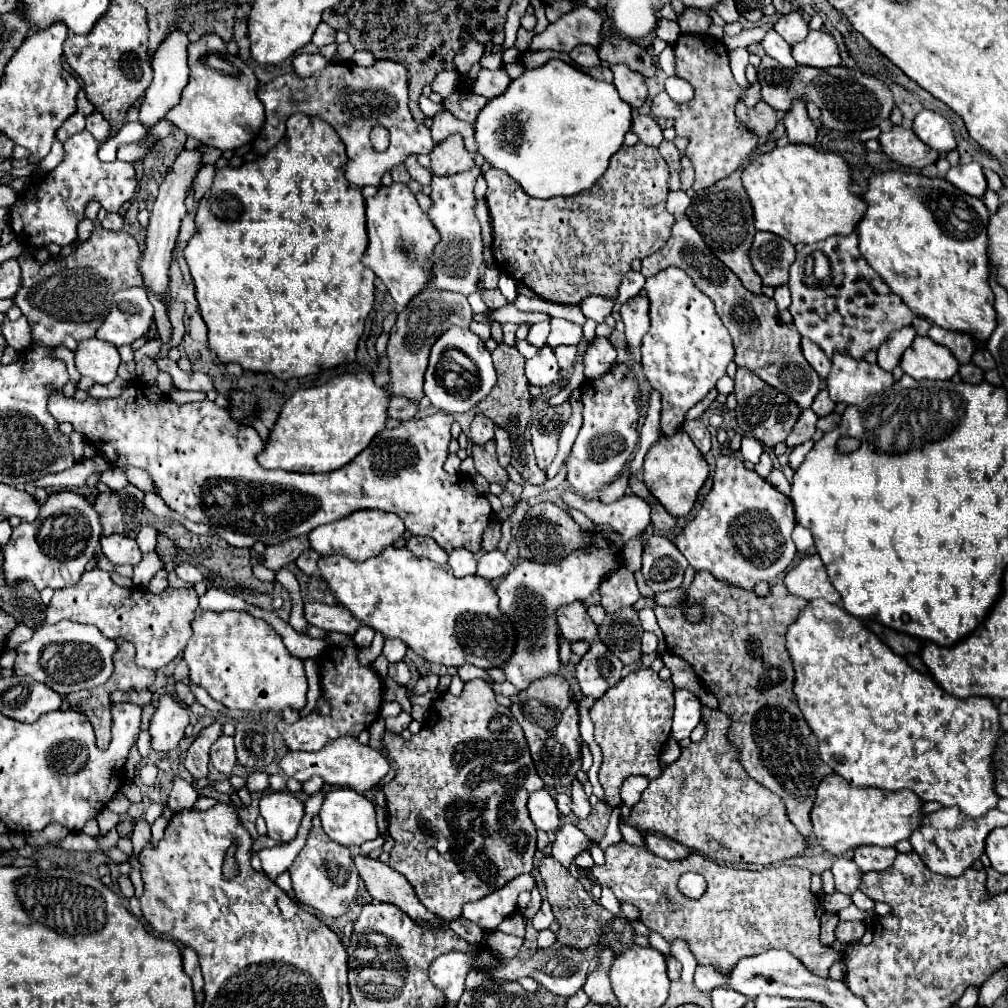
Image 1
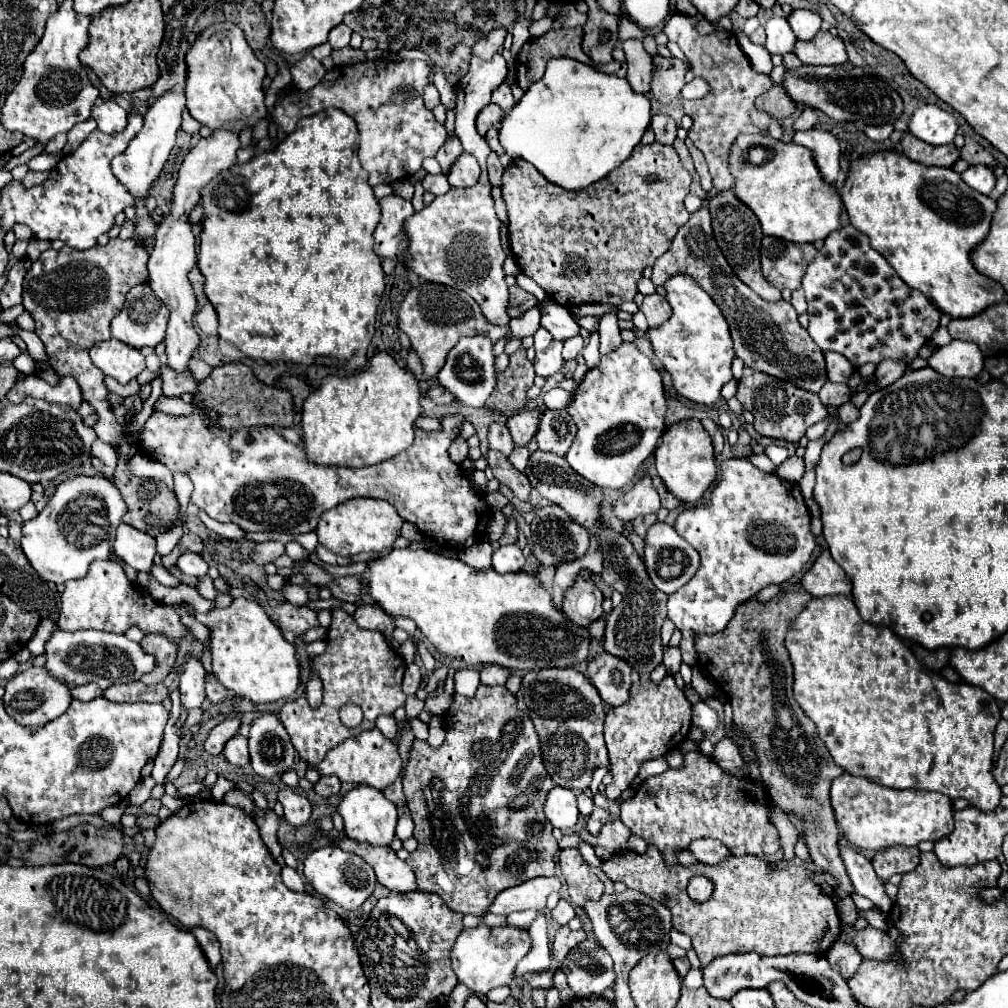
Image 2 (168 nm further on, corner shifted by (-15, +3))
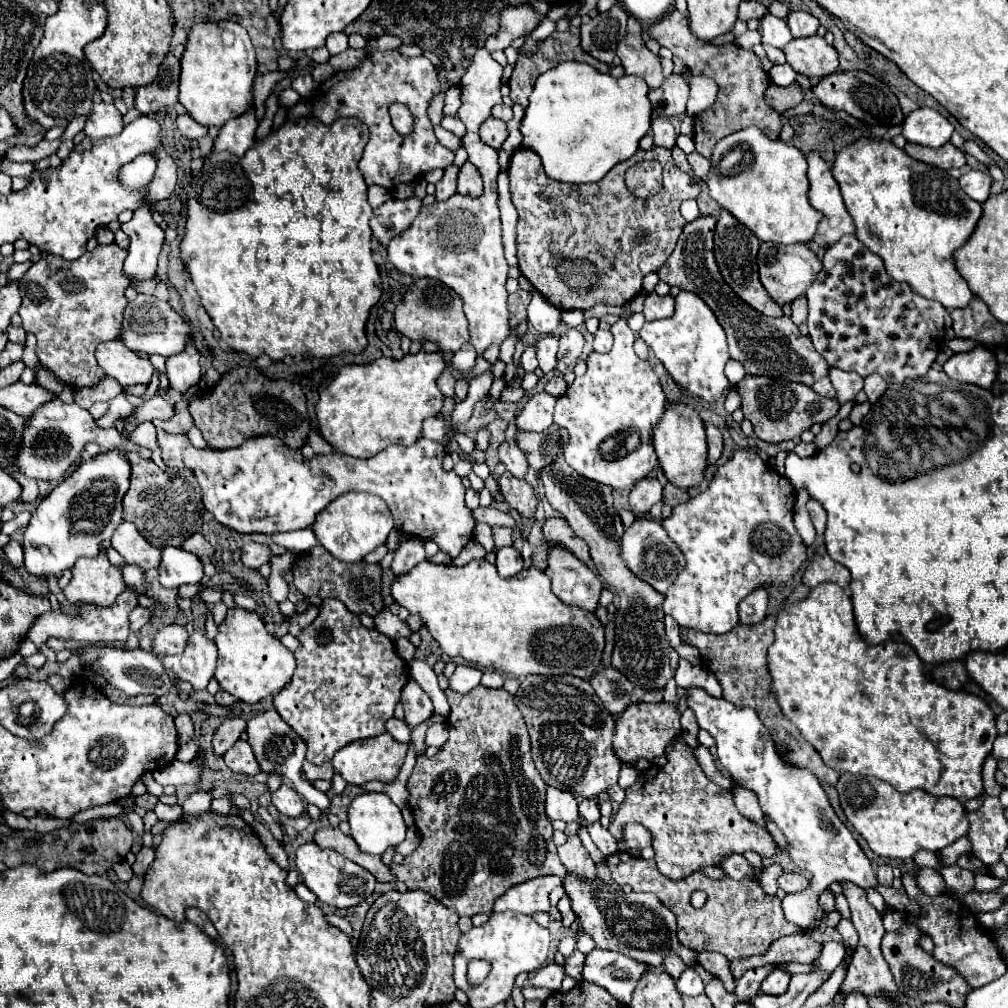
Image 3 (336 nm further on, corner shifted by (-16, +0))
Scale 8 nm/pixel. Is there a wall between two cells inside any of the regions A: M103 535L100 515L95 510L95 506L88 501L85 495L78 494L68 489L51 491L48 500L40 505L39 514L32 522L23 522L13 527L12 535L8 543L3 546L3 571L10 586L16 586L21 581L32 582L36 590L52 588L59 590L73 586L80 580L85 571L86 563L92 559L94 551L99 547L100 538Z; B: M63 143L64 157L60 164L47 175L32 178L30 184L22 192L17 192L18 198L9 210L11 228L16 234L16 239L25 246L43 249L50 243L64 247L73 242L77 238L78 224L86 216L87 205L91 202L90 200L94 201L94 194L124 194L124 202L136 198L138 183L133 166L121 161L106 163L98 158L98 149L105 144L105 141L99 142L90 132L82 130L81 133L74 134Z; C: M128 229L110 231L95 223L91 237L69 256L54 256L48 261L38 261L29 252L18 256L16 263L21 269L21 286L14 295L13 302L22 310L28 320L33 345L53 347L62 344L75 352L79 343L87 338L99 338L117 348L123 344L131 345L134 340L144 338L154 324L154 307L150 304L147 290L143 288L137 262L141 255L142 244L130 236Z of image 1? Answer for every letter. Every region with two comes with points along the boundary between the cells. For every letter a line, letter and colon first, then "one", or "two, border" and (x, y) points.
A: one
B: one
C: two, border (142, 287), (140, 285), (124, 287), (112, 296), (110, 309), (95, 331), (95, 336)

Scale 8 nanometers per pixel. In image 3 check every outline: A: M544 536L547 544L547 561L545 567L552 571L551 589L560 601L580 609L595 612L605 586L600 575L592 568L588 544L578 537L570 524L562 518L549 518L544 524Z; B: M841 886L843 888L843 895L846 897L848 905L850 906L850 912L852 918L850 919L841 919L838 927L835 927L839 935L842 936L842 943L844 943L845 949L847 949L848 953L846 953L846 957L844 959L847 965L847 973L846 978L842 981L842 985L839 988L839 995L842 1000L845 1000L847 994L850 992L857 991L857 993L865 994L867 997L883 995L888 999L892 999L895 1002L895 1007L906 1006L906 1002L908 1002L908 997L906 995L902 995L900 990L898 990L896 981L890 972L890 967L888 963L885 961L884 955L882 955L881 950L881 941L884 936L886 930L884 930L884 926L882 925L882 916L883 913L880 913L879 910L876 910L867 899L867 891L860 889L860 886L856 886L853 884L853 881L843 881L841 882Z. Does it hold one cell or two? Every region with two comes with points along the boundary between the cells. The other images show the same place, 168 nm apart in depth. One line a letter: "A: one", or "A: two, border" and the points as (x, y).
A: two, border (549, 545), (560, 543), (579, 559), (591, 566)
B: two, border (849, 919), (855, 927), (858, 937), (849, 965)

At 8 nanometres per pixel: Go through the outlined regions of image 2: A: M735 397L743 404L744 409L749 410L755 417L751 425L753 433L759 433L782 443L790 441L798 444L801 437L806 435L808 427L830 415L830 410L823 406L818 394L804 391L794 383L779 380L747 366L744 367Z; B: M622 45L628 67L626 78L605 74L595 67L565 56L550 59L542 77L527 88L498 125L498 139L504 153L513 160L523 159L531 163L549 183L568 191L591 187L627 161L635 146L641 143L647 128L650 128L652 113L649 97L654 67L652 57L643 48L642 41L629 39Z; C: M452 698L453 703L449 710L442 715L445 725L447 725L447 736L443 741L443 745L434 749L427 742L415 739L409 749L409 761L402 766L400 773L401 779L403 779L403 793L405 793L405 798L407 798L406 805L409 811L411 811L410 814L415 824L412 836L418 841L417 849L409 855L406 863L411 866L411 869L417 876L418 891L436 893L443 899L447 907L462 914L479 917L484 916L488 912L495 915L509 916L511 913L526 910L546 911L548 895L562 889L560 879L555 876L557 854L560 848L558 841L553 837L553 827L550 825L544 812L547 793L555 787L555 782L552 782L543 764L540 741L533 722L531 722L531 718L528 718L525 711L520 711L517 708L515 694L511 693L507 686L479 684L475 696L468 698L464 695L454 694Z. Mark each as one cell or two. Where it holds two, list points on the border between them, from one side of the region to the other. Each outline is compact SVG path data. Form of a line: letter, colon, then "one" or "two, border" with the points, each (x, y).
A: one
B: two, border (626, 78), (634, 92), (648, 97)
C: two, border (554, 876), (535, 876), (515, 886), (503, 889), (490, 902), (488, 911)

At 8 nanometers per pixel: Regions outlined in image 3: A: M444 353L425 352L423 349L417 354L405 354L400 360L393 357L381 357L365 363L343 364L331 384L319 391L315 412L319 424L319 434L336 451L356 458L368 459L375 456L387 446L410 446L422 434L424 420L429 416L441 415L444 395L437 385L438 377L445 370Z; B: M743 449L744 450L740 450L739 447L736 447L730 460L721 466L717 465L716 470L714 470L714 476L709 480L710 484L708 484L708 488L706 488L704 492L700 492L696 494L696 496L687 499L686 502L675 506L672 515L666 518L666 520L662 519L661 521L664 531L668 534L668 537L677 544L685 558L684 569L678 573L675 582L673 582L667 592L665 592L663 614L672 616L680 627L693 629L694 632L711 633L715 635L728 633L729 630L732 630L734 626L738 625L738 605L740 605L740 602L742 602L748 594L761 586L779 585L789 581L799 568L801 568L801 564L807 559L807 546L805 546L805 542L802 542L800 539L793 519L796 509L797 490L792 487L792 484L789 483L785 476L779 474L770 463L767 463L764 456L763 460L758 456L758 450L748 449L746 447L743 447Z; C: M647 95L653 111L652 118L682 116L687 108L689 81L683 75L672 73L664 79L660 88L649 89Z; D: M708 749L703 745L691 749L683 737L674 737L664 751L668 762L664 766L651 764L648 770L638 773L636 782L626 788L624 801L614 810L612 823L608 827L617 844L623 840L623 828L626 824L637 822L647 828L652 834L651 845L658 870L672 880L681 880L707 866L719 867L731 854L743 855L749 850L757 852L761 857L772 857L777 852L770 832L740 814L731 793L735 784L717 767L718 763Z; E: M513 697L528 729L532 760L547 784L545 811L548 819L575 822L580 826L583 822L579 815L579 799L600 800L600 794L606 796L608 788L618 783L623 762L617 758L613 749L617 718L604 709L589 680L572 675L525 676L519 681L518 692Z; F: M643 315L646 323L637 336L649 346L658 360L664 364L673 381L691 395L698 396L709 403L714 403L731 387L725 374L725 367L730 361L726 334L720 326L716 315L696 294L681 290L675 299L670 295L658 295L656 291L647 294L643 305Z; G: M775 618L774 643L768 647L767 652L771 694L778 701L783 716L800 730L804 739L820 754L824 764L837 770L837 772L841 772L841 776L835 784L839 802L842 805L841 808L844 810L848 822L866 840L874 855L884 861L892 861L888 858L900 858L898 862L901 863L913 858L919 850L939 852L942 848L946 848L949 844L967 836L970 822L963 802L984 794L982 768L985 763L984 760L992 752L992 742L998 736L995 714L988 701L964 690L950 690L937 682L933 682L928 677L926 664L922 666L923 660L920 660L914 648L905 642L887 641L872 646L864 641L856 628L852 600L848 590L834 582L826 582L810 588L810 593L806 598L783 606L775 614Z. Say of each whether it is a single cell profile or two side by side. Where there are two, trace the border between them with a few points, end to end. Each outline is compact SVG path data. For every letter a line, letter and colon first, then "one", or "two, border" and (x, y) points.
A: one
B: one
C: one
D: two, border (693, 749), (695, 760), (703, 773), (715, 783), (730, 791)
E: two, border (547, 787), (552, 786), (566, 789), (579, 798)
F: two, border (675, 299), (673, 312), (670, 315), (646, 321)
G: two, border (841, 773), (871, 774), (899, 791), (919, 788), (937, 796), (956, 797), (962, 802)

